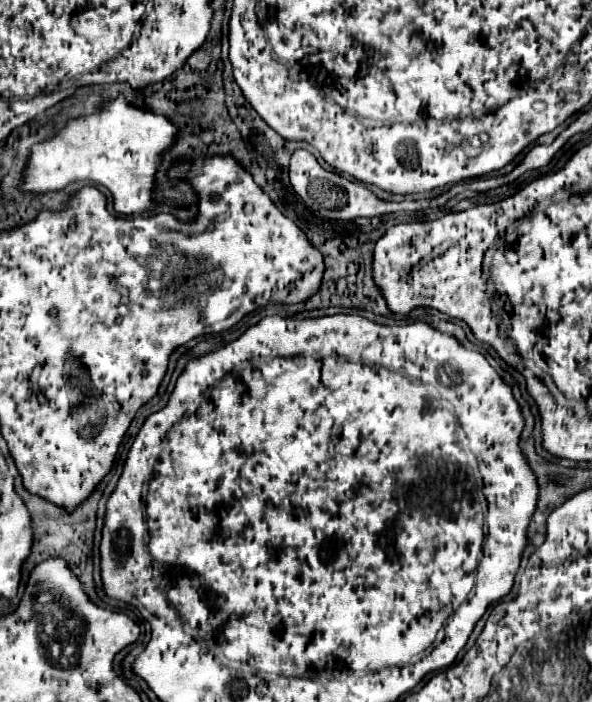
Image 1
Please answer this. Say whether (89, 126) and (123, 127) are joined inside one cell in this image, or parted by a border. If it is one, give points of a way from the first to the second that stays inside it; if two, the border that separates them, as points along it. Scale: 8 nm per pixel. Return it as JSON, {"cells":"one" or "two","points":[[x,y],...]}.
{"cells":"one","points":[[106,126]]}

